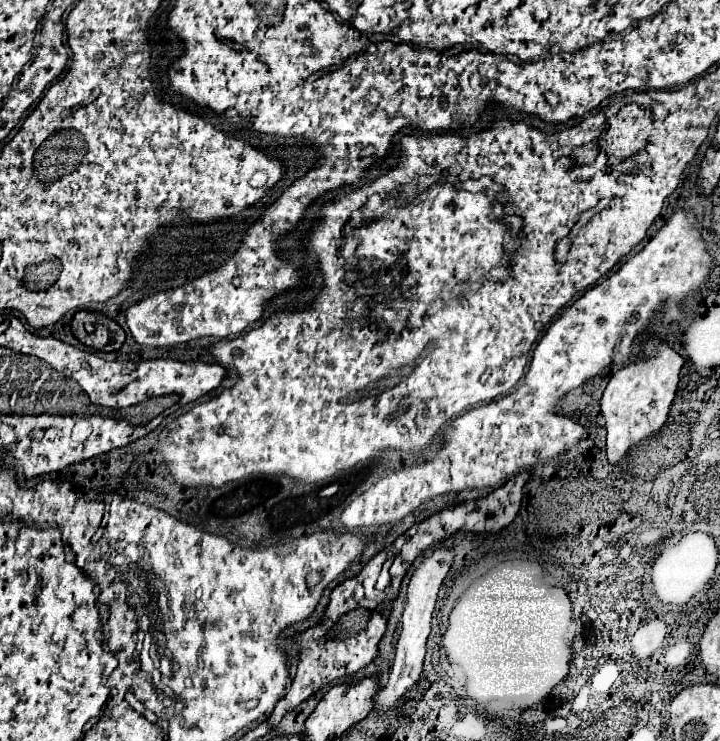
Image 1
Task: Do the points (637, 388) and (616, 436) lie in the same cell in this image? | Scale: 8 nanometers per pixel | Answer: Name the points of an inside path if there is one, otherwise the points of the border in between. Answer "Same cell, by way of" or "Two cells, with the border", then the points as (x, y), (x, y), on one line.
Same cell, by way of (632, 413)

